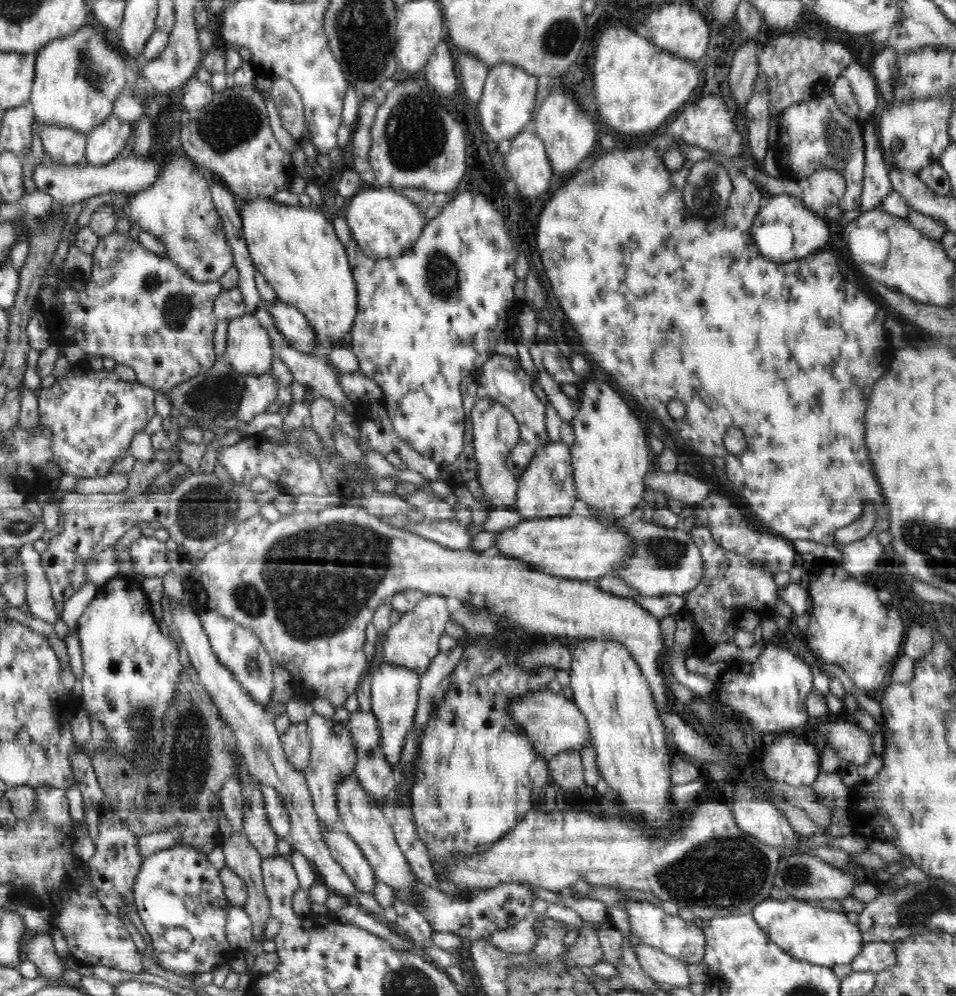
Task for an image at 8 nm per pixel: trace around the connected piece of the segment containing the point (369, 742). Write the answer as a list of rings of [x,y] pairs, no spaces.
[[[359,708],[350,714],[346,725],[352,733],[354,743],[356,743],[356,752],[366,754],[380,748],[382,733],[380,733],[380,725],[378,725],[378,719],[376,719],[374,712],[371,710],[362,711]]]

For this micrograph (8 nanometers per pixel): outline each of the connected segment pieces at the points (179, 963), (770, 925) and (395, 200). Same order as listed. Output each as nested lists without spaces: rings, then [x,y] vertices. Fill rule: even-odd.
[[[174,845],[173,847],[159,850],[154,854],[144,857],[139,866],[136,880],[134,880],[134,903],[138,909],[138,915],[146,927],[146,932],[150,935],[155,956],[166,971],[173,973],[188,974],[190,977],[200,976],[202,973],[213,972],[219,964],[230,964],[236,960],[239,950],[234,950],[226,939],[225,924],[231,904],[225,896],[225,891],[220,881],[219,870],[217,870],[207,855],[198,852],[188,845]],[[168,928],[186,928],[194,937],[192,944],[186,950],[172,947],[165,939],[164,932]]]
[[[790,897],[782,901],[772,898],[762,900],[754,906],[751,915],[776,945],[796,960],[806,960],[827,968],[848,965],[864,946],[860,930],[847,914],[820,908],[810,901]]]
[[[364,186],[353,197],[348,199],[345,216],[351,236],[364,254],[373,259],[397,257],[411,249],[426,226],[425,214],[406,199],[404,195],[390,187]]]

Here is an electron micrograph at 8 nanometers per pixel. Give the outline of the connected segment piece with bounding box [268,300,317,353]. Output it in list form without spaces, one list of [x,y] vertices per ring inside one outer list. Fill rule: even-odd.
[[[282,301],[273,303],[268,308],[278,331],[286,337],[290,346],[294,346],[300,352],[312,352],[316,350],[316,331],[302,314],[296,305],[291,305]]]

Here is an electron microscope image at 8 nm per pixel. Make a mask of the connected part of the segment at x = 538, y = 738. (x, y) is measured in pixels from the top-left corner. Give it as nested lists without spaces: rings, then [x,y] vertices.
[[[546,688],[541,691],[532,691],[522,699],[514,700],[506,709],[510,717],[518,723],[522,733],[530,737],[534,751],[546,762],[562,751],[581,751],[591,742],[590,725],[586,717],[574,703],[574,699],[568,699],[562,693],[554,694]]]

